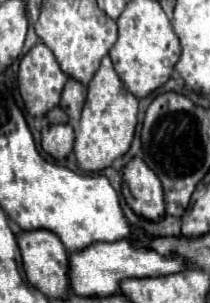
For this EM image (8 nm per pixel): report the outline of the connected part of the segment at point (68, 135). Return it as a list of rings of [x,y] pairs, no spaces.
[[[56,124],[56,126],[48,126],[42,130],[42,150],[56,158],[62,160],[72,152],[72,144],[74,144],[74,128],[70,124]]]

